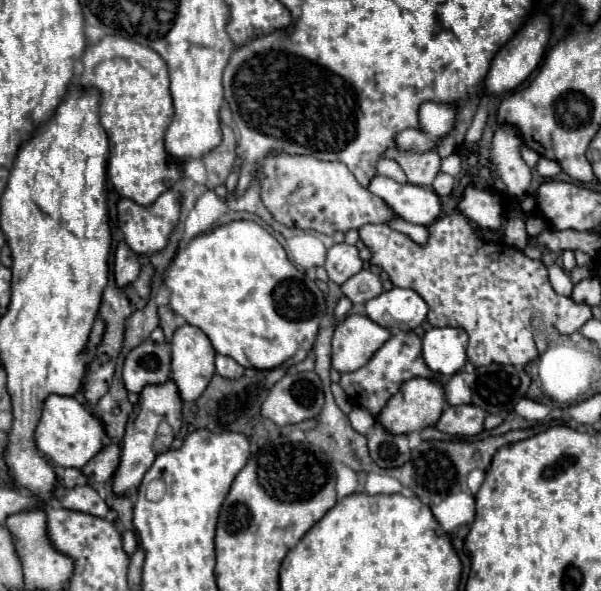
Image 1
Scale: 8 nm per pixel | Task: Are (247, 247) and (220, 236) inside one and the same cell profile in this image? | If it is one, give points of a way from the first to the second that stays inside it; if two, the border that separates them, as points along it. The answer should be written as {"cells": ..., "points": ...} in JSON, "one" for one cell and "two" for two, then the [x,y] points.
{"cells":"one","points":[[232,244]]}

